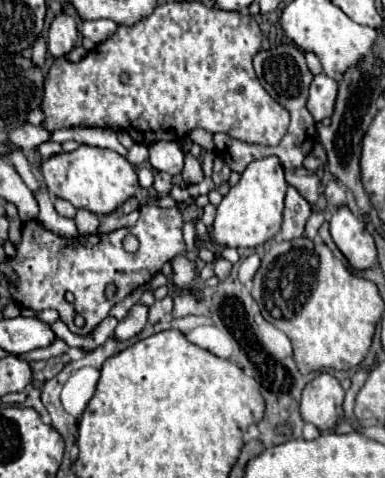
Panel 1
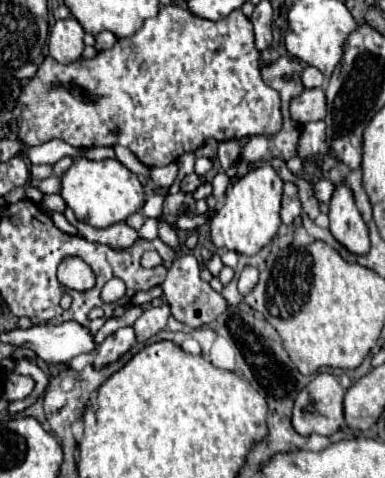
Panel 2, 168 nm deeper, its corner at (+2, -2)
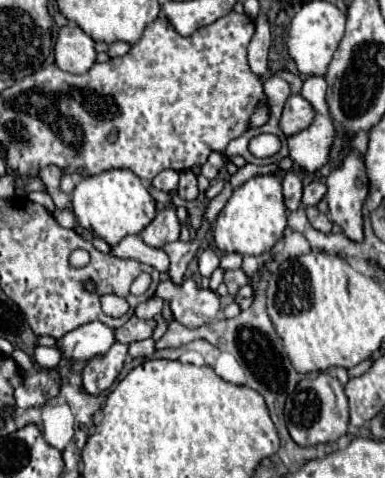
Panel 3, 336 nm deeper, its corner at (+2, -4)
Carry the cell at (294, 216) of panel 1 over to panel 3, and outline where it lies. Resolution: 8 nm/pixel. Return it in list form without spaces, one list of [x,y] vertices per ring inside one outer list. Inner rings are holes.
[[[289,170],[283,176],[283,196],[285,196],[287,210],[297,210],[301,206],[301,190],[303,190],[303,184],[299,176]]]

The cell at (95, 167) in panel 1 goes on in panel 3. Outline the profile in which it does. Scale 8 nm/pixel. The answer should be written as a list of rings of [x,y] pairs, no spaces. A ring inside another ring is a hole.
[[[109,170],[97,176],[85,176],[73,190],[73,210],[79,224],[103,238],[109,246],[117,246],[129,234],[141,234],[157,214],[145,182],[129,170]]]

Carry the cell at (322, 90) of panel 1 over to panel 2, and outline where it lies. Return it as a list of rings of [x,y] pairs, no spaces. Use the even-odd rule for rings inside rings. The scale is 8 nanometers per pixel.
[[[309,88],[303,90],[299,98],[293,98],[291,102],[291,118],[299,124],[315,122],[325,118],[325,90],[323,88]]]

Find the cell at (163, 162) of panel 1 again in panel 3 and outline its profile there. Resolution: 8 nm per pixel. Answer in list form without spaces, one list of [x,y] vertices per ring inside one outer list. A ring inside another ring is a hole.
[[[163,170],[163,172],[159,172],[159,174],[153,178],[151,184],[153,184],[157,190],[175,194],[175,192],[177,192],[177,184],[179,184],[179,172],[175,172],[175,170]]]

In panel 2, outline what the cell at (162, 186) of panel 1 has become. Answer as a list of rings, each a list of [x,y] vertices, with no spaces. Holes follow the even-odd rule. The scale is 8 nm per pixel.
[[[177,192],[177,194],[165,194],[165,202],[163,202],[163,216],[165,220],[175,228],[175,220],[177,220],[177,210],[179,206],[183,204],[183,194]]]

